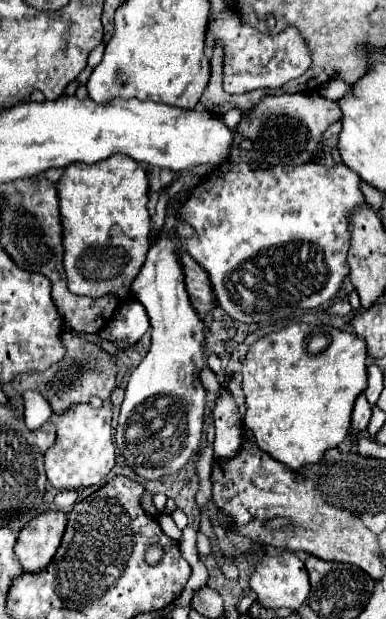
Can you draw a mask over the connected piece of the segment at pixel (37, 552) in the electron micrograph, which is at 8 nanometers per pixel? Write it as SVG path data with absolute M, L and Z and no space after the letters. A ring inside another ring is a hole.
M48 510L32 518L18 536L16 556L24 572L40 572L56 554L66 530L66 514Z

